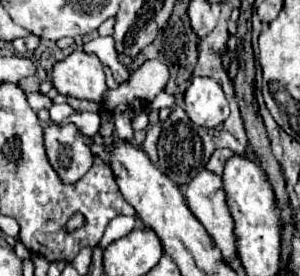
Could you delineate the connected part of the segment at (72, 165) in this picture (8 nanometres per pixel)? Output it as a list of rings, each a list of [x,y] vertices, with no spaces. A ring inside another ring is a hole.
[[[49,120],[45,126],[45,148],[47,148],[47,156],[49,156],[51,166],[55,168],[55,172],[59,174],[59,178],[65,184],[77,182],[91,168],[93,154],[85,142],[85,136],[77,130],[75,124],[57,124],[57,122]]]

